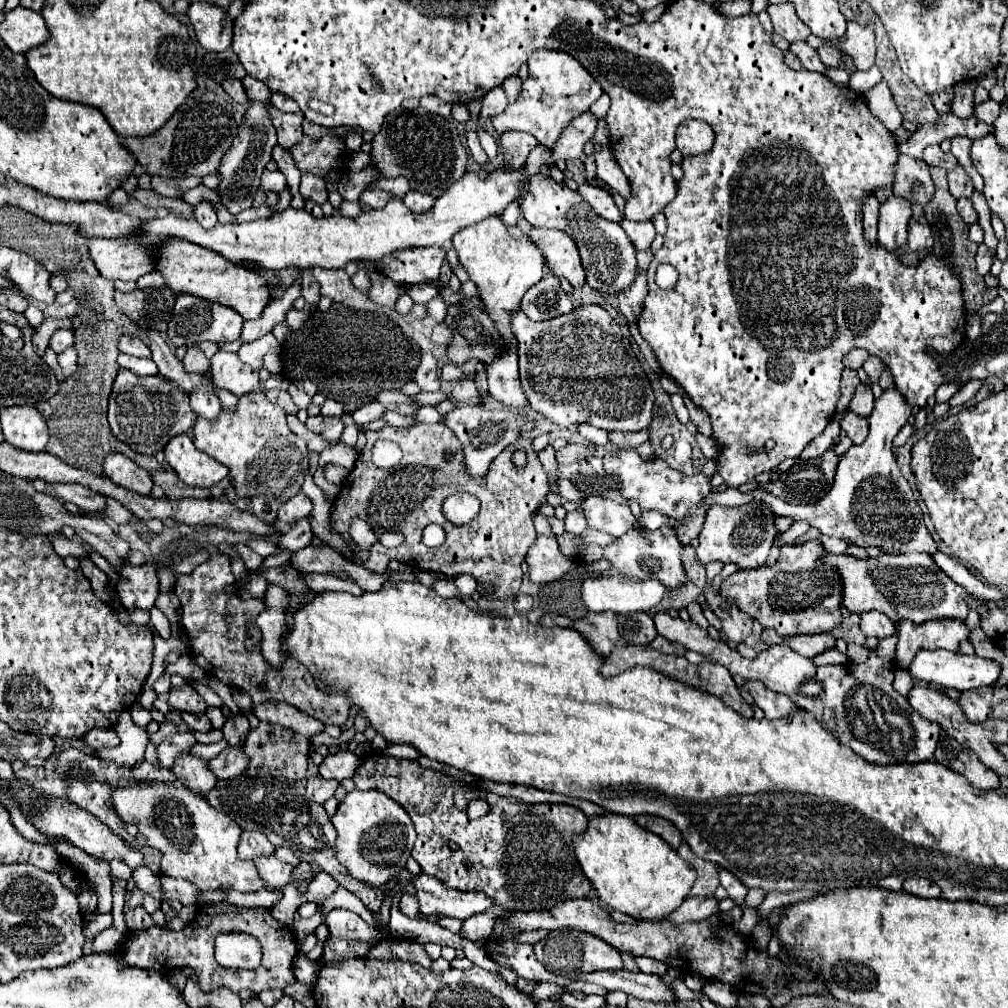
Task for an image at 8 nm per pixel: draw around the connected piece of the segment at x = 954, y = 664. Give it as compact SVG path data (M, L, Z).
M937 649L937 651L919 651L913 659L913 663L907 667L907 671L911 673L911 677L915 677L919 681L933 683L937 687L967 691L967 689L979 689L979 687L985 687L985 685L993 685L999 677L1001 667L995 661L983 659L983 657L977 657L977 655L963 655L963 653Z

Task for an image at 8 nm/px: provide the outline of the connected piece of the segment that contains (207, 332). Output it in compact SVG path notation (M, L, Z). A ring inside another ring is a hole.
M177 295L177 303L173 309L173 317L169 321L167 329L167 339L171 345L181 347L181 345L193 345L197 341L235 341L239 339L243 329L243 317L233 311L231 307L217 305L217 303L207 303L205 299L193 297L193 295Z

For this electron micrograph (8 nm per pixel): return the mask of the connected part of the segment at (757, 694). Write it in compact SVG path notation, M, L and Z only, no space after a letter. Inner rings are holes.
M747 681L745 683L747 691L751 693L753 701L763 709L767 719L777 719L777 717L785 717L791 711L799 711L799 707L795 703L789 701L787 695L783 693L775 693L771 689L767 689L761 681Z

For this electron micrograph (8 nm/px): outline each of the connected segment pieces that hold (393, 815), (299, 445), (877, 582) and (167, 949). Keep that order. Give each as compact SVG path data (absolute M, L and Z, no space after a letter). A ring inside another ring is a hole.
M349 791L345 801L339 803L339 809L331 821L339 835L337 859L345 863L355 879L365 881L371 887L381 887L401 869L405 869L415 843L415 827L407 811L397 801L385 797L383 791Z
M263 389L241 395L239 409L235 413L221 411L213 423L197 417L193 443L199 451L229 467L229 475L211 487L211 497L233 503L241 511L253 511L257 519L269 525L275 523L279 505L301 491L301 483L309 471L307 443L291 433L285 411L273 405Z
M823 551L821 561L839 573L843 583L843 607L851 613L881 611L889 619L911 619L913 623L923 623L929 619L955 617L965 619L971 611L969 595L965 587L947 577L927 553L883 553L875 559L857 559L853 555L835 555Z
M215 903L197 907L197 915L189 921L181 931L173 931L169 927L149 927L145 931L131 931L125 935L125 941L119 947L119 957L129 967L139 969L175 969L175 967L191 967L197 975L197 985L203 993L209 993L217 987L229 987L231 991L251 989L253 993L261 993L265 989L285 989L295 983L293 975L293 959L297 955L297 939L289 927L283 927L269 909L265 907L239 907L231 903ZM219 933L247 933L253 935L263 947L261 965L253 971L245 969L227 969L215 961L213 943Z

